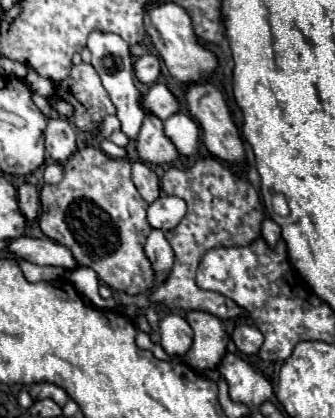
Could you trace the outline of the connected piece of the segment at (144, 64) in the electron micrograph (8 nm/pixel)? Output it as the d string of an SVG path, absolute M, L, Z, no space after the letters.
M144 55L134 63L134 75L140 83L154 83L160 75L160 63L154 55Z

